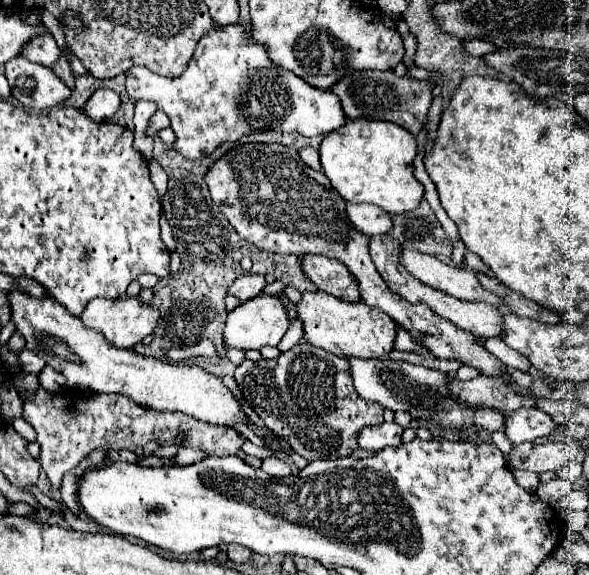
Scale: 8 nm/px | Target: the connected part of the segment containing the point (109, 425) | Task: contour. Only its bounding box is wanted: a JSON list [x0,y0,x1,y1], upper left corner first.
[21,385,247,487]

